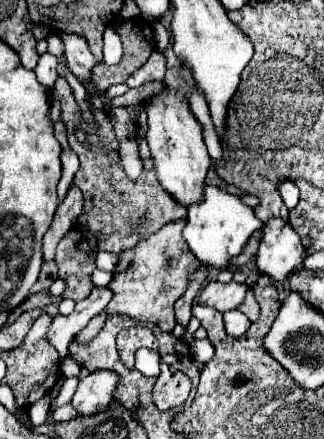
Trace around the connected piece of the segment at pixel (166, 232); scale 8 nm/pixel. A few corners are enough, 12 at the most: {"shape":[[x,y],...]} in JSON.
{"shape":[[187,220],[119,254],[113,300],[75,336],[85,346],[108,312],[175,326],[173,304],[201,266]]}

